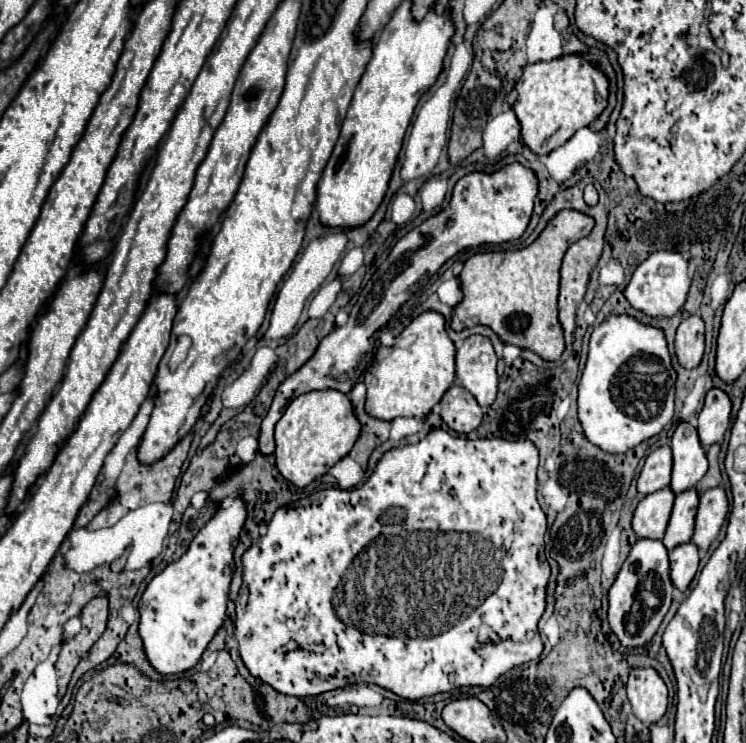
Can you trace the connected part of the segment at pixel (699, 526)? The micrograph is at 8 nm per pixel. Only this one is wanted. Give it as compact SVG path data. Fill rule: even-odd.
M715 487L699 495L695 533L691 537L691 543L695 543L699 551L707 551L709 545L715 541L727 513L729 513L729 503L723 487Z

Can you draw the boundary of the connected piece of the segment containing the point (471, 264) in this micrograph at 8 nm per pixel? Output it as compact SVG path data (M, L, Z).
M565 209L559 211L525 249L471 255L459 273L463 299L453 309L451 329L463 331L473 325L487 325L503 343L529 349L545 361L557 361L565 349L563 329L557 321L561 259L571 243L591 233L593 225L595 221L591 217Z

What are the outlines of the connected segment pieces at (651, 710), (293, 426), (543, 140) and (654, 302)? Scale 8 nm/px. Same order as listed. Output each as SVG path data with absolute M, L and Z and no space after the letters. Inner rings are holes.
M651 667L631 671L627 697L633 715L643 723L657 723L667 711L667 687L659 673Z
M325 389L299 395L287 405L275 425L275 467L289 483L307 487L351 451L359 431L361 425L345 393Z
M563 55L555 61L525 65L523 75L515 83L515 91L517 101L513 103L513 111L521 123L521 141L541 157L561 147L577 129L587 127L601 115L607 107L609 81L579 55Z
M657 251L633 271L631 281L623 289L623 297L629 301L631 307L643 311L649 317L673 317L683 307L689 285L691 279L687 275L687 261L681 257L681 253Z

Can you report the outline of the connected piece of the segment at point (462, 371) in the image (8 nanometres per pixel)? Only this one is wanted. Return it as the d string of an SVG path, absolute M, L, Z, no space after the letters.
M471 335L465 339L455 355L455 377L483 409L495 401L499 381L497 355L487 337Z

